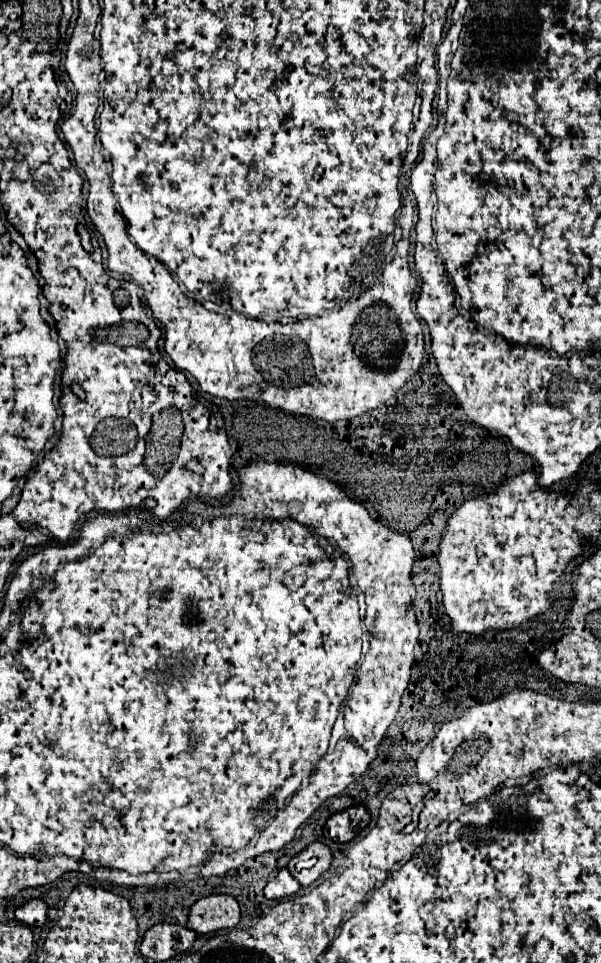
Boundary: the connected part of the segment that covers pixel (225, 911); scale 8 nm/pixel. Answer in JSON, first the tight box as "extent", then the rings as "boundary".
{"extent":[188,895,240,933],"boundary":[[[208,895],[196,901],[190,909],[188,929],[196,933],[212,933],[232,929],[240,921],[238,901],[230,895]]]}

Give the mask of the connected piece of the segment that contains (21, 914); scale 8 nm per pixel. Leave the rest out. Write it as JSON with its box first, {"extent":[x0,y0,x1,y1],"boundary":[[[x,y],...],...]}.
{"extent":[16,899,48,927],"boundary":[[[32,899],[16,909],[16,919],[30,925],[30,927],[42,927],[48,915],[48,907],[42,899]]]}

